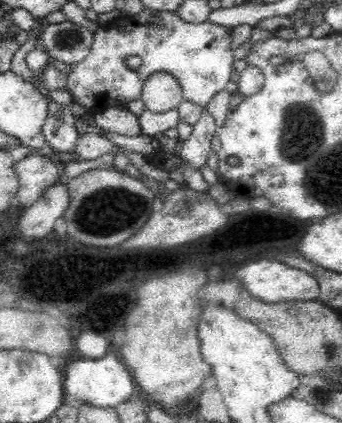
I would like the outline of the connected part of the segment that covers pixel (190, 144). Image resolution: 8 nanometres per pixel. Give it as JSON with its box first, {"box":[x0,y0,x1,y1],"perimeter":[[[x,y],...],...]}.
{"box":[178,111,218,171],"perimeter":[[[206,111],[193,125],[193,131],[188,139],[179,144],[178,153],[184,158],[186,165],[196,171],[203,171],[207,167],[211,148],[210,136],[216,134],[218,128],[214,124],[214,118]]]}

